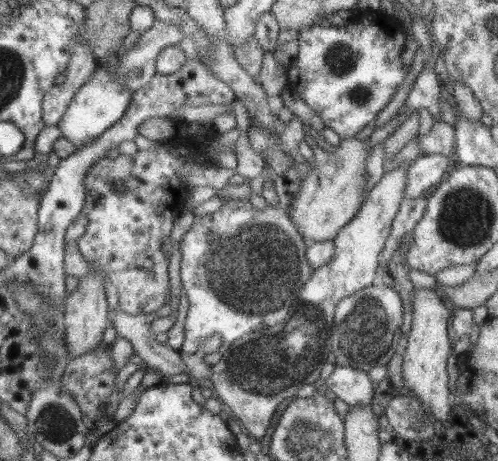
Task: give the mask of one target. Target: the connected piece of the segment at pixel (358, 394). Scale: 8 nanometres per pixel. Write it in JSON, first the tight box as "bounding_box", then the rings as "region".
{"bounding_box":[324,364,375,407],"region":[[[335,364],[324,384],[337,398],[343,400],[347,407],[372,406],[375,382],[369,379],[366,372]]]}

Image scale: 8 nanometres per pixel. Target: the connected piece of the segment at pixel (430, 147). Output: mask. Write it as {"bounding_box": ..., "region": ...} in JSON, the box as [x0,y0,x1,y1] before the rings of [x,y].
{"bounding_box":[418,119,454,159],"region":[[[437,119],[432,122],[431,129],[425,135],[418,135],[419,138],[419,150],[421,155],[438,154],[454,159],[454,128],[453,125],[449,125],[441,119]]]}

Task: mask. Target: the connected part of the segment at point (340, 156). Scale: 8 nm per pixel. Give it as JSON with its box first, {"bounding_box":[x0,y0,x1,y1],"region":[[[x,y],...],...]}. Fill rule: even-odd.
{"bounding_box":[288,121,371,243],"region":[[[301,121],[305,134],[304,141],[311,148],[313,167],[299,184],[295,200],[291,200],[288,218],[306,243],[332,241],[343,225],[346,225],[357,213],[363,201],[363,184],[365,184],[365,158],[371,152],[371,146],[365,140],[341,139],[332,152],[317,147],[309,133],[309,124]]]}

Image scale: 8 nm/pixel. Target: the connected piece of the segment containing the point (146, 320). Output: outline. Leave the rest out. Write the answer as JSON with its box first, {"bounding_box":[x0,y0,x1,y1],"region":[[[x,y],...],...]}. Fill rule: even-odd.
{"bounding_box":[109,308,193,380],"region":[[[116,308],[115,312],[109,312],[109,319],[109,325],[113,326],[116,335],[125,338],[131,343],[134,353],[141,358],[145,370],[153,370],[157,374],[165,376],[183,373],[193,380],[176,350],[166,344],[159,343],[155,339],[156,334],[150,328],[151,321],[157,319],[155,312],[144,315],[130,315],[121,311],[120,308]]]}

